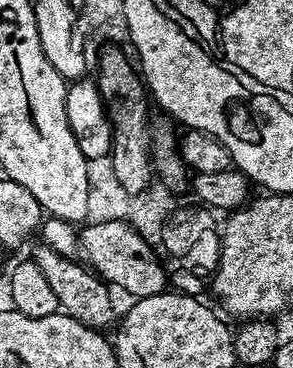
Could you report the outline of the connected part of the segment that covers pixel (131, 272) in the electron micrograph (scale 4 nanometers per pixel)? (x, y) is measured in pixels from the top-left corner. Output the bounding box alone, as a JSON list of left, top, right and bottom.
[77,220,167,299]

